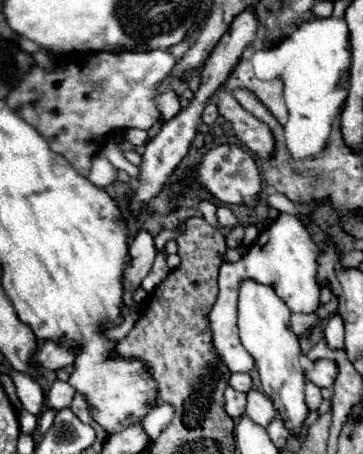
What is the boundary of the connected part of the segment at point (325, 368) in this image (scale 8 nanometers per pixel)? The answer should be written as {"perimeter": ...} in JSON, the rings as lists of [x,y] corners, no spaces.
{"perimeter":[[[318,359],[314,361],[314,367],[310,371],[304,371],[304,375],[306,375],[306,381],[312,381],[320,389],[324,387],[332,389],[334,379],[336,379],[336,363],[328,359]]]}

